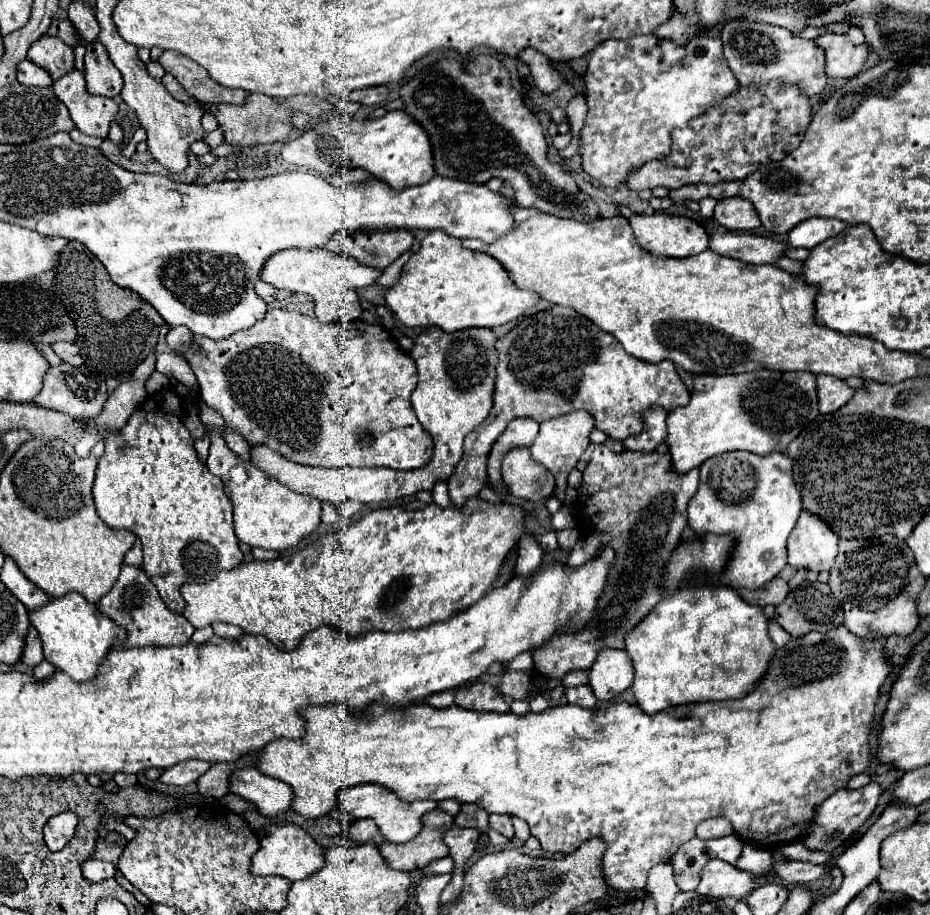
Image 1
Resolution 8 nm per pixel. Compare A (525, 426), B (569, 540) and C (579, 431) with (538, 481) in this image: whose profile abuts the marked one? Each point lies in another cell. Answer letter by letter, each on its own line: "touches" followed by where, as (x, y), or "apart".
A: touches (503, 459)
B: apart
C: touches (544, 467)

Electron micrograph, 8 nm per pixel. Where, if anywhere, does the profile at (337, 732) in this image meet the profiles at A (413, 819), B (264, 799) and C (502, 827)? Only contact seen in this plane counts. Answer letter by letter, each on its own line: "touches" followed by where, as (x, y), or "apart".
A: touches (385, 788)
B: touches (279, 780)
C: touches (501, 813)

